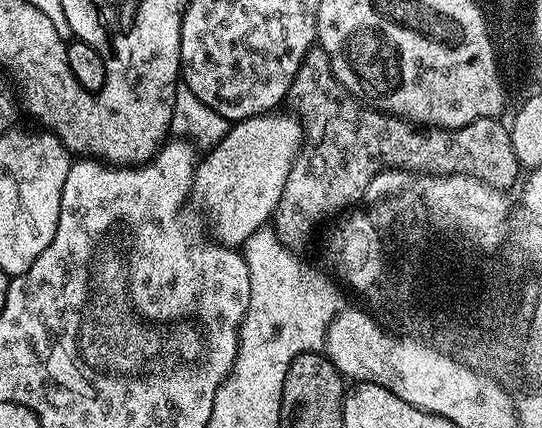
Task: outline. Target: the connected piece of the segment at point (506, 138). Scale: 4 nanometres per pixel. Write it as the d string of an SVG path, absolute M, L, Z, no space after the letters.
M318 46L309 48L302 58L286 100L289 105L292 103L291 111L300 122L304 141L286 178L284 193L276 206L274 227L277 238L287 248L293 250L306 247L311 242L316 227L323 220L328 220L331 216L339 217L338 214L343 208L348 208L351 204L360 204L371 179L389 169L401 169L408 173L419 173L425 176L473 176L482 183L499 190L512 187L515 189L522 176L521 162L514 154L512 133L505 125L503 128L499 124L501 122L499 119L483 116L481 120L474 120L461 128L430 128L401 120L399 116L389 116L387 112L378 112L374 108L365 106L355 96L351 96L337 82L330 60L326 58L326 50Z

